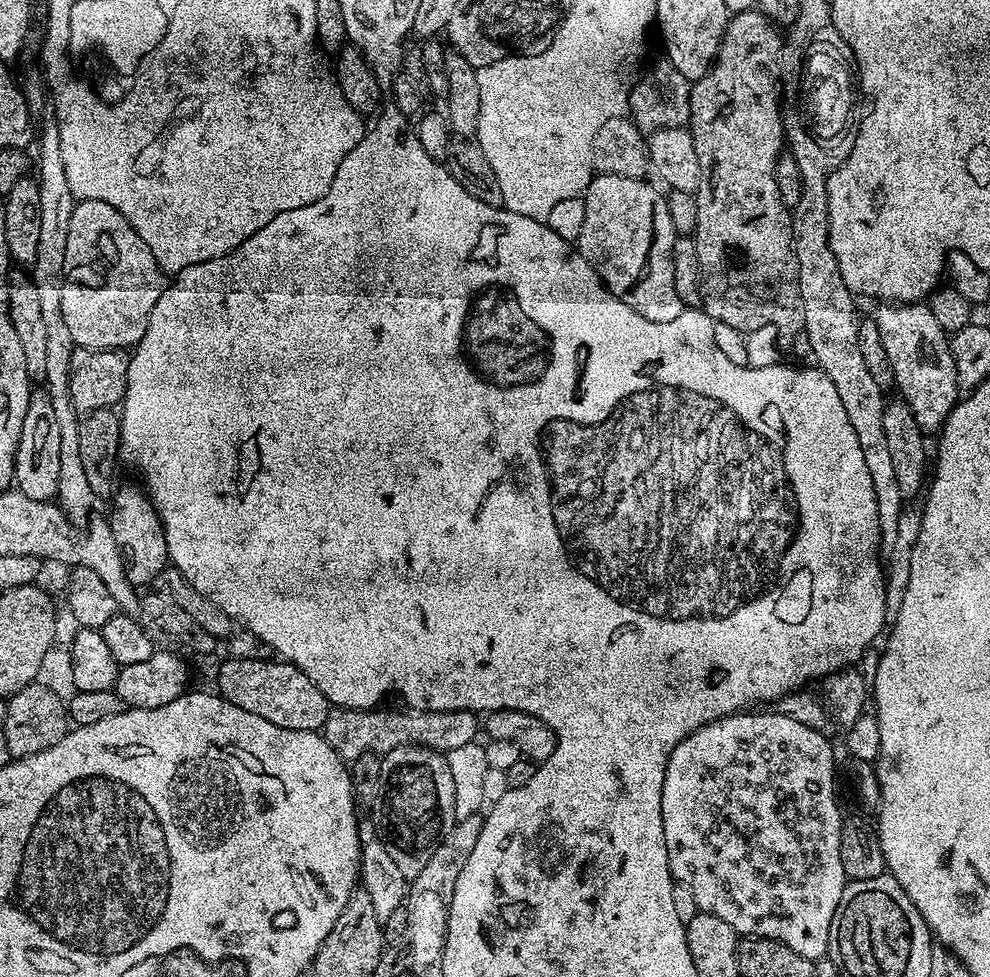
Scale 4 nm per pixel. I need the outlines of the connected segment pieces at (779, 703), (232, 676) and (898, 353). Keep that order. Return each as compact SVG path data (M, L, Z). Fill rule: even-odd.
M845 670L832 672L811 686L805 686L795 692L780 697L775 701L774 708L777 712L783 712L786 716L793 716L802 726L810 726L810 730L818 730L818 734L829 738L843 737L858 722L858 718L865 715L864 703L870 700L870 684L860 672Z
M279 658L270 660L234 660L225 659L220 673L216 676L219 695L229 700L234 706L242 706L242 710L250 710L250 714L258 714L258 718L266 718L266 722L274 722L274 726L286 726L286 730L310 730L320 732L323 729L330 711L330 705L322 690L302 674L294 665Z
M884 302L877 308L880 309L874 313L874 319L878 338L882 338L886 358L890 358L895 387L900 387L899 395L910 406L910 414L914 414L914 422L918 422L920 429L926 434L939 433L958 403L949 333L938 326L927 303L894 305Z

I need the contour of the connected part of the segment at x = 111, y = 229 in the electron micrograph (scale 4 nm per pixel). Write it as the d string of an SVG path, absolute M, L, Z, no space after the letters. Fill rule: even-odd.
M81 200L77 203L74 214L70 214L70 234L66 238L66 266L64 267L64 285L62 286L62 318L66 318L66 327L70 329L70 335L74 337L77 348L93 348L96 352L107 348L131 349L142 338L142 334L146 334L150 314L165 287L165 273L161 272L154 254L150 254L150 246L146 246L146 242L142 242L142 238L138 238L134 226L130 226L130 222L126 222L126 218L122 218L122 214L118 214L118 210L114 210L114 206L93 200Z

